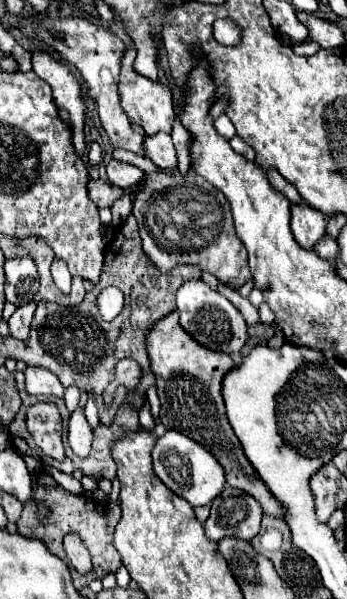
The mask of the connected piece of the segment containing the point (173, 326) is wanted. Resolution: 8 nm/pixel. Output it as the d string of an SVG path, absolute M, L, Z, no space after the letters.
M177 312L157 322L157 328L149 332L147 350L151 358L151 370L157 378L157 394L161 400L161 422L169 430L177 430L191 440L199 442L205 450L209 450L225 470L225 480L229 486L239 488L251 494L263 508L263 514L285 520L285 508L281 502L269 492L267 484L261 482L257 470L247 460L241 442L235 438L235 432L227 420L225 404L221 396L221 384L229 370L235 368L235 362L229 354L213 354L205 350L181 330L177 322Z

